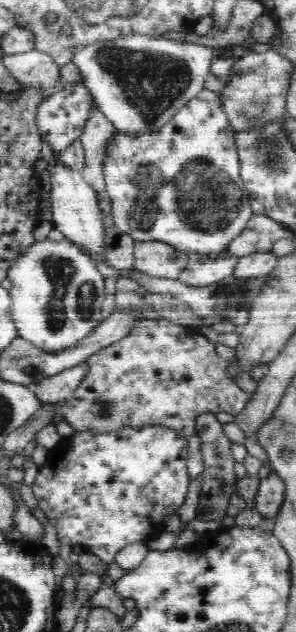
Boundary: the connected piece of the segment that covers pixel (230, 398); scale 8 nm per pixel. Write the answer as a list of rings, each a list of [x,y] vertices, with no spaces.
[[[165,319],[159,322],[145,320],[142,326],[130,337],[125,338],[109,347],[101,349],[98,353],[87,358],[87,362],[90,364],[90,374],[88,374],[86,380],[82,385],[76,389],[67,401],[67,404],[59,409],[59,414],[64,416],[66,422],[68,422],[76,431],[85,430],[88,428],[95,428],[103,431],[117,430],[122,426],[141,426],[142,424],[150,424],[157,422],[159,424],[169,426],[177,431],[178,434],[186,436],[187,438],[195,431],[196,416],[202,414],[202,412],[219,412],[233,415],[234,417],[246,406],[246,391],[240,389],[234,382],[232,372],[226,361],[220,358],[220,355],[216,353],[216,348],[212,342],[202,334],[197,333],[194,329],[183,328],[182,326],[175,326]]]

